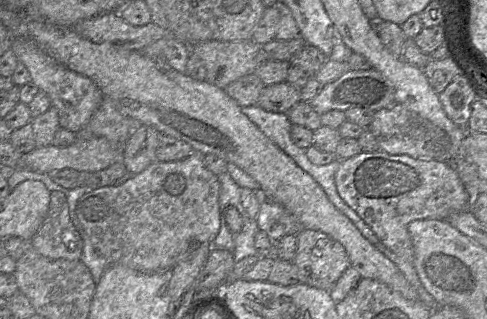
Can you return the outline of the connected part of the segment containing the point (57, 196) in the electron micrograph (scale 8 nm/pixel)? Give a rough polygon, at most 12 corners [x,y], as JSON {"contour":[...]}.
{"contour":[[50,193],[29,243],[51,260],[81,259],[83,240],[67,198]]}

